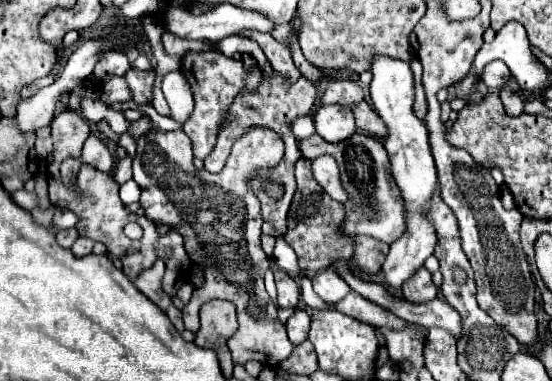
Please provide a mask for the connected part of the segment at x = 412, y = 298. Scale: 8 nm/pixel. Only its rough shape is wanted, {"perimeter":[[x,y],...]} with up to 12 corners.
{"perimeter":[[422,267],[402,287],[410,303],[436,299],[432,275]]}

